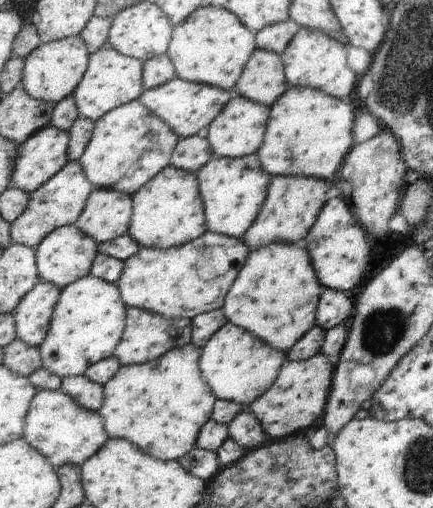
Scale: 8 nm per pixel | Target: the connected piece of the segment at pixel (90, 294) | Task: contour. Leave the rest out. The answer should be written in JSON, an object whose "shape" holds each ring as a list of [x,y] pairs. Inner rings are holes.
{"shape":[[[89,275],[65,287],[61,290],[61,300],[54,310],[45,344],[40,349],[43,368],[64,380],[86,375],[90,366],[115,356],[125,333],[127,312],[117,284]]]}

